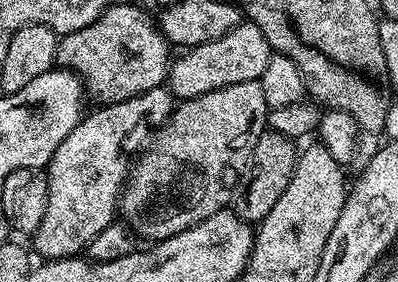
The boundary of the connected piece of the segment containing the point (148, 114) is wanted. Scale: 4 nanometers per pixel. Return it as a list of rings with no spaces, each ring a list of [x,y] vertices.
[[[160,86],[153,90],[145,90],[128,100],[116,104],[105,104],[96,107],[96,112],[86,113],[79,124],[66,135],[64,142],[54,151],[45,177],[47,182],[47,205],[44,208],[44,218],[34,229],[33,240],[35,248],[43,260],[62,260],[65,256],[80,255],[97,234],[111,224],[118,211],[118,200],[125,183],[125,168],[123,172],[123,147],[127,139],[142,126],[146,120],[152,120],[155,126],[162,125],[171,119],[172,112],[177,107],[177,101],[166,87]]]

